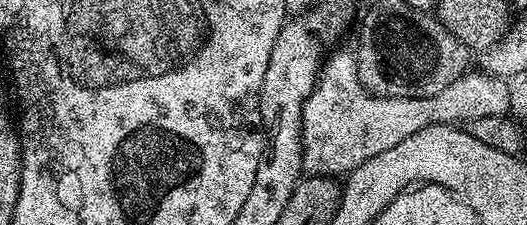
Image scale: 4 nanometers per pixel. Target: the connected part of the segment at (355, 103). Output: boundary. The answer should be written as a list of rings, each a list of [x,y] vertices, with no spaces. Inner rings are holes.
[[[350,50],[335,51],[326,56],[323,60],[323,66],[319,69],[319,79],[315,82],[313,93],[309,93],[309,97],[303,102],[303,170],[308,176],[326,175],[328,177],[350,176],[353,169],[357,169],[357,165],[361,165],[365,161],[369,161],[369,157],[377,157],[377,153],[385,153],[385,149],[393,149],[393,145],[405,141],[405,137],[413,137],[413,133],[417,133],[417,129],[425,129],[429,125],[437,125],[438,123],[454,124],[456,121],[462,121],[464,124],[473,121],[477,117],[491,117],[492,115],[501,116],[510,112],[509,105],[509,87],[508,80],[502,79],[496,75],[489,75],[482,70],[476,69],[470,73],[461,76],[457,81],[453,81],[449,85],[445,85],[445,89],[441,89],[441,93],[433,93],[433,97],[377,97],[370,95],[364,87],[359,84],[357,77],[357,65],[355,64],[355,56]]]

